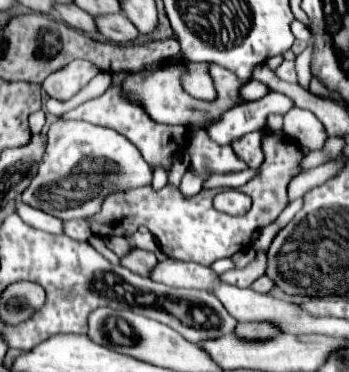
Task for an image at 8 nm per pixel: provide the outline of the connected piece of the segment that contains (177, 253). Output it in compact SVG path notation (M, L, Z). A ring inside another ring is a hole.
M261 130L261 132L263 132L261 148L265 160L259 166L259 174L239 188L253 200L253 206L247 214L231 216L231 214L217 212L213 208L213 196L217 194L217 188L201 190L195 196L183 196L177 186L171 186L167 182L167 186L163 186L161 190L143 186L143 188L129 188L125 192L113 192L105 196L99 214L87 218L91 230L95 234L109 236L111 230L123 226L125 238L131 240L137 228L145 226L153 236L157 236L161 250L169 258L189 260L203 266L211 266L219 258L227 258L233 256L235 252L249 248L253 232L273 224L277 216L287 208L289 204L287 186L301 172L301 160L303 160L303 150L299 148L299 144L289 140L283 130L277 132Z

